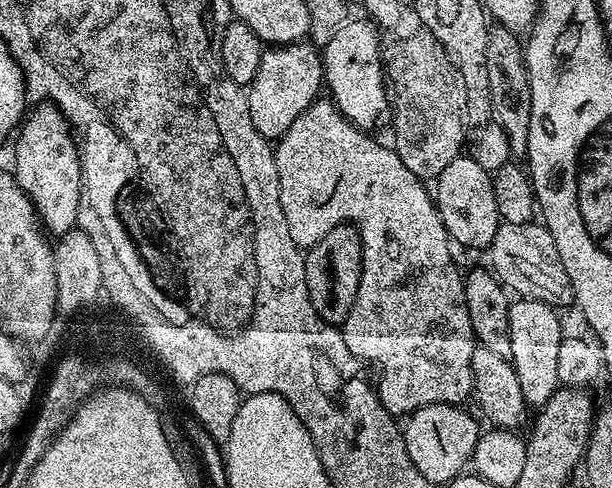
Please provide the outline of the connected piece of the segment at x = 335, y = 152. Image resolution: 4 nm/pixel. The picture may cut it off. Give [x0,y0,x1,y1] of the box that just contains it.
[273,98,476,418]

